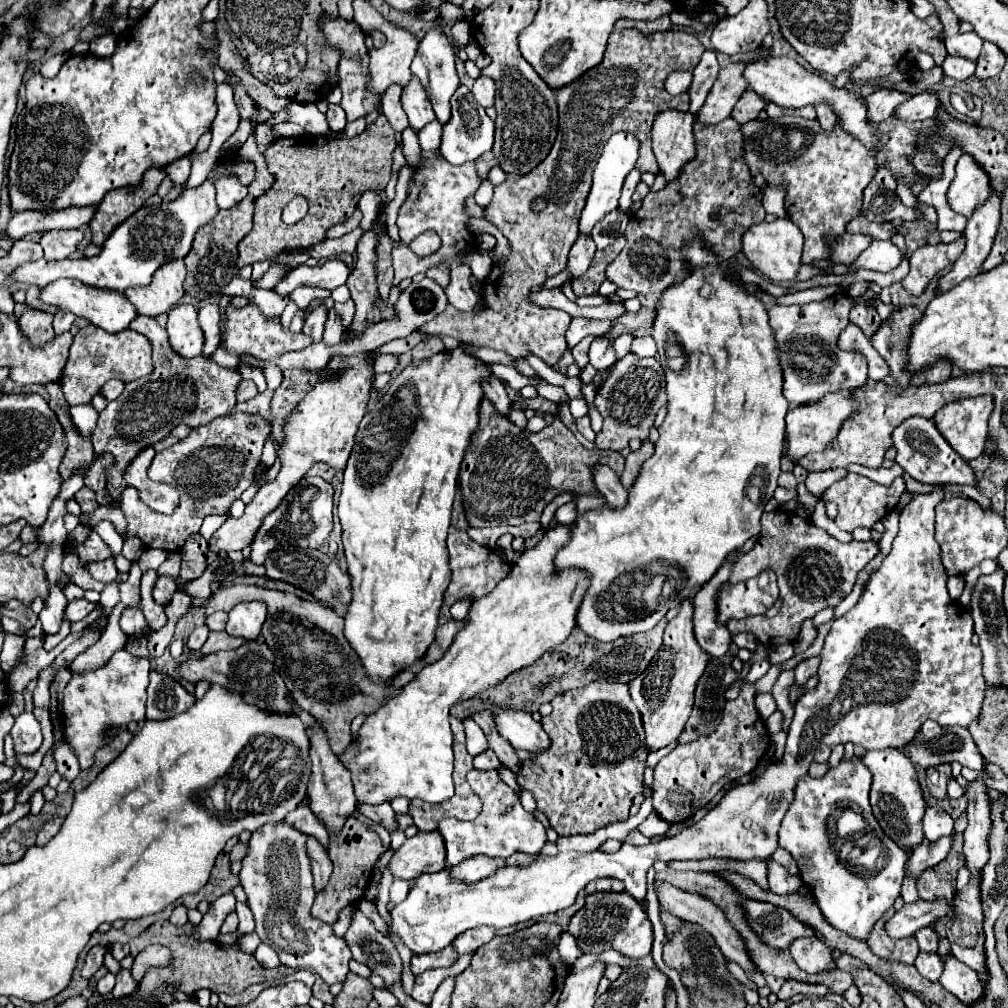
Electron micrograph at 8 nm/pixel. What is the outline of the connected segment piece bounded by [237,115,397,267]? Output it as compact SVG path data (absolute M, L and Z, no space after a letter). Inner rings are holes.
M379 115L379 119L375 121L375 125L367 127L361 135L353 137L353 139L331 139L331 137L315 137L315 135L303 135L303 137L281 137L273 143L267 145L265 161L267 161L267 169L269 173L275 177L273 187L269 191L265 191L259 199L255 199L255 215L253 215L253 229L251 233L239 241L239 259L237 259L237 267L245 267L263 259L273 257L279 251L287 251L287 249L309 249L315 243L325 239L325 231L335 225L335 223L343 223L357 207L357 201L361 197L361 193L365 189L371 189L375 193L383 191L385 185L389 183L389 175L391 175L391 163L393 163L393 151L395 151L395 131L389 125L389 121L385 119L385 115ZM295 197L307 197L309 203L309 211L303 219L299 219L295 225L287 225L281 219L283 213L283 205L287 205L287 201L295 199Z

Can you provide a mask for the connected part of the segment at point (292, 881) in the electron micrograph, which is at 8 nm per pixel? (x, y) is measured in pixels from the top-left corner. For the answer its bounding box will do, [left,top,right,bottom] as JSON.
[239,821,351,985]

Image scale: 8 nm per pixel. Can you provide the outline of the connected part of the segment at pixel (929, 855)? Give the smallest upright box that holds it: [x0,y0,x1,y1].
[907,835,955,877]

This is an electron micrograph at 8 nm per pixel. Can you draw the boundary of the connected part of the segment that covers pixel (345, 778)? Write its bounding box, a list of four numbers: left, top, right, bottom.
[307,719,355,831]

